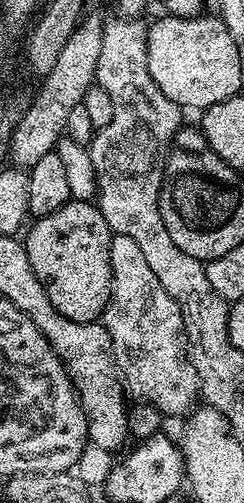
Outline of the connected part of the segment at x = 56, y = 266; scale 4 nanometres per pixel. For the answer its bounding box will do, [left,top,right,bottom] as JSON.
[23,199,113,323]

